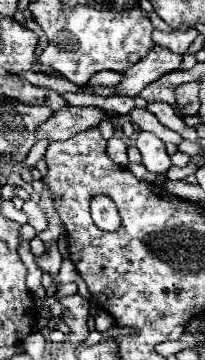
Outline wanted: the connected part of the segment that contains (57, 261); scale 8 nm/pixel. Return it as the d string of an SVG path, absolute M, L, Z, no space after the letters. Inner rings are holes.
M51 242L51 244L45 246L43 256L35 256L35 264L53 278L53 286L55 288L61 286L61 284L55 282L55 278L59 274L59 268L61 268L61 262L63 262L63 256L61 256L61 252L59 252L59 248L57 248L55 242Z

